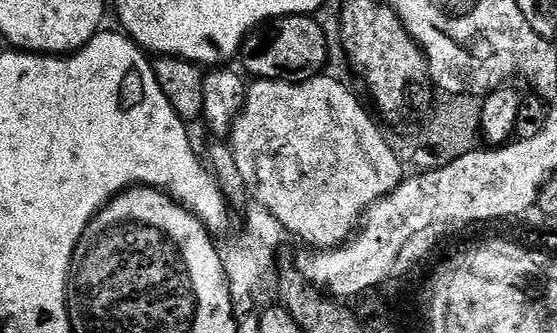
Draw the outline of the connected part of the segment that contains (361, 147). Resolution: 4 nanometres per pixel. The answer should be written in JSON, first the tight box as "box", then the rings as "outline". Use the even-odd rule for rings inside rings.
{"box":[228,76,404,250],"outline":[[[323,76],[313,78],[307,82],[277,82],[276,80],[264,80],[263,78],[251,81],[246,91],[246,103],[244,108],[238,111],[238,116],[234,120],[234,127],[231,128],[228,135],[228,145],[232,156],[240,168],[240,176],[244,176],[249,197],[256,200],[264,208],[272,212],[290,236],[299,238],[306,242],[307,247],[317,248],[319,250],[330,250],[339,247],[347,241],[359,229],[364,213],[370,206],[380,201],[382,197],[388,196],[404,181],[404,165],[394,154],[390,147],[387,135],[382,135],[378,131],[376,123],[370,119],[365,108],[362,107],[360,99],[354,95],[355,91],[345,87],[344,84],[336,83]]]}

